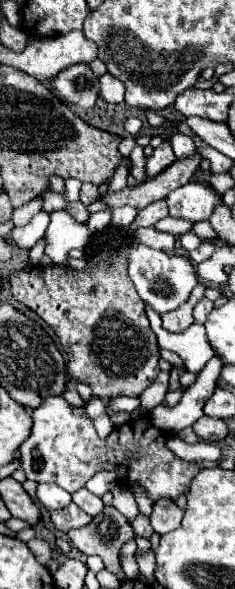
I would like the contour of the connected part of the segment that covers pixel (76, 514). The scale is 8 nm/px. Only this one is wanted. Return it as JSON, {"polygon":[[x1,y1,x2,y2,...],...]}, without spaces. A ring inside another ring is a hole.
{"polygon":[[74,502,62,510,50,510,50,518,54,522,54,526,60,530,60,532,66,532,70,528,80,528,80,526,86,526,92,516,88,516,80,506,76,506]]}

